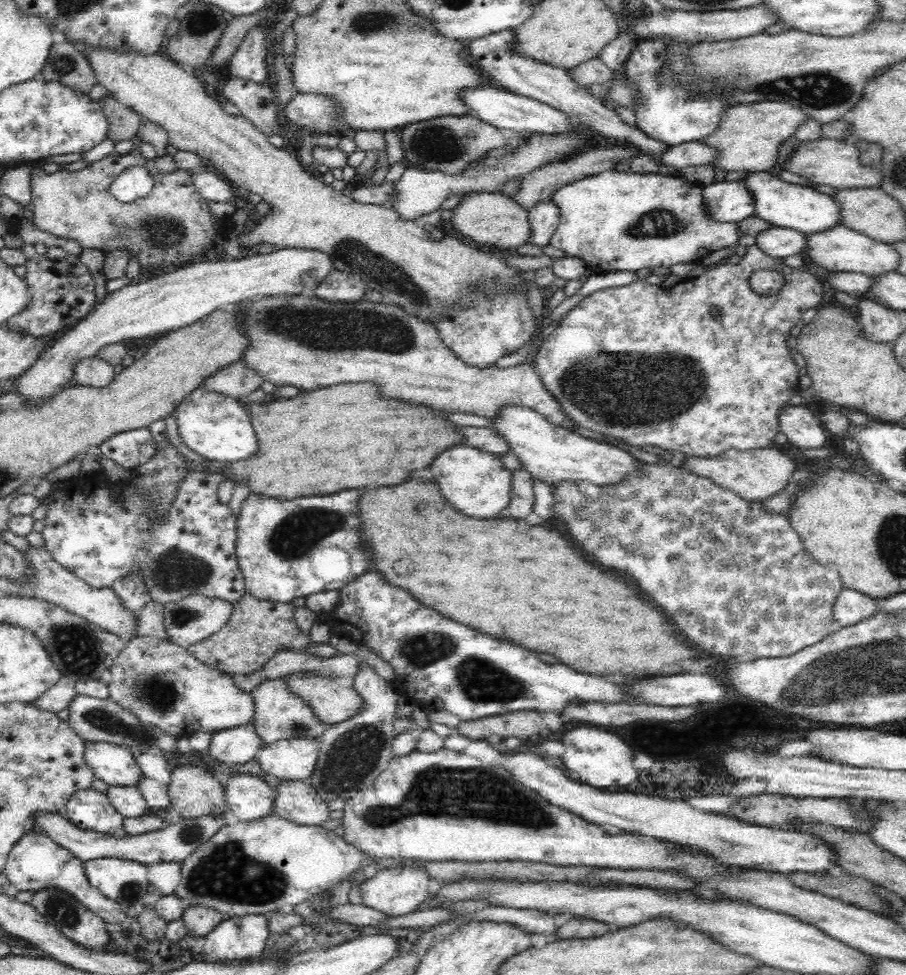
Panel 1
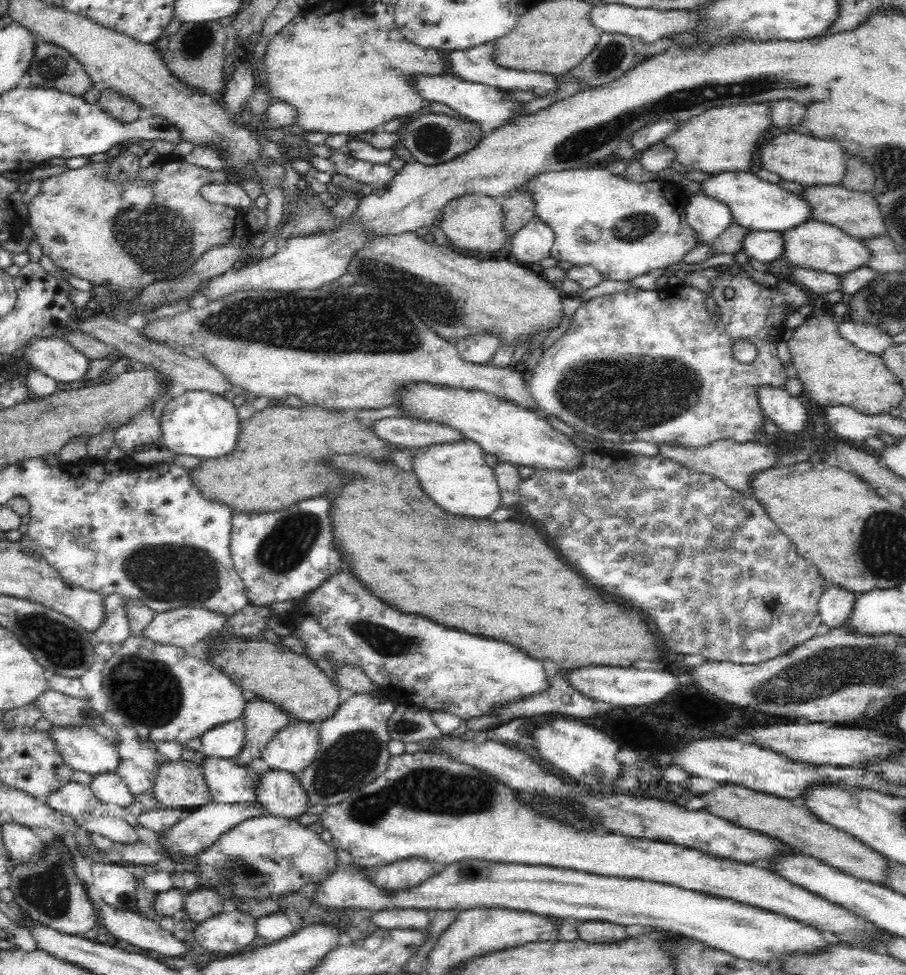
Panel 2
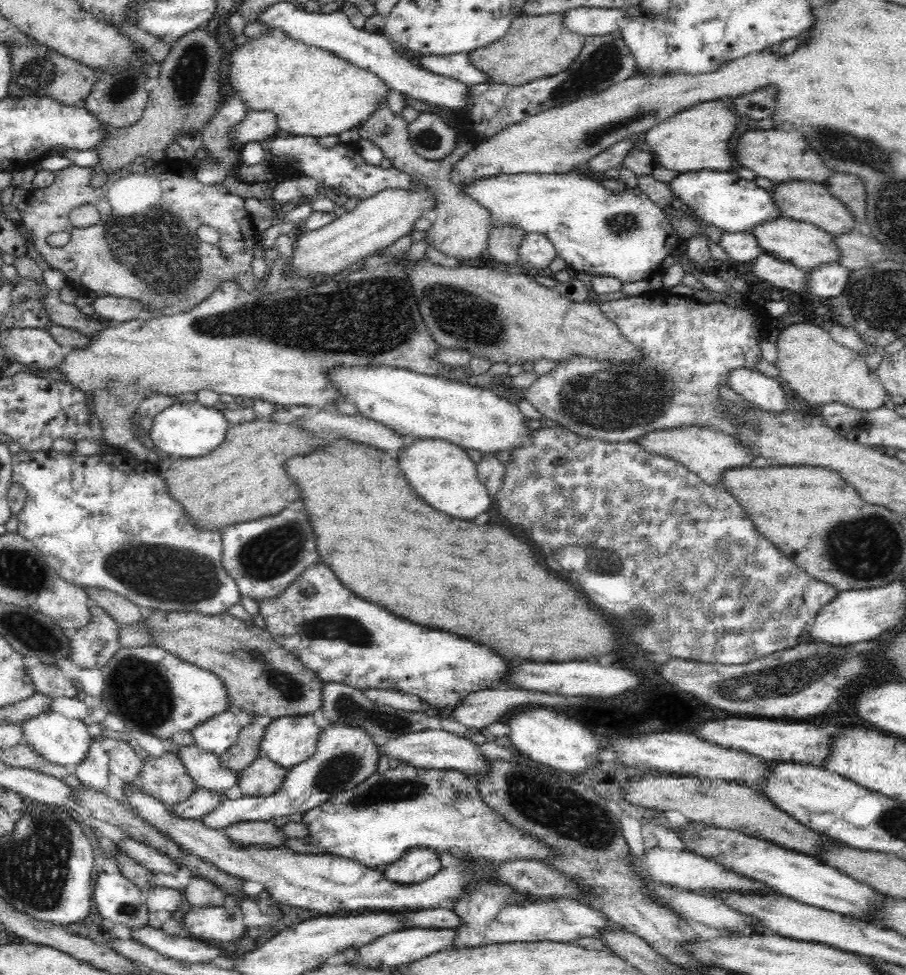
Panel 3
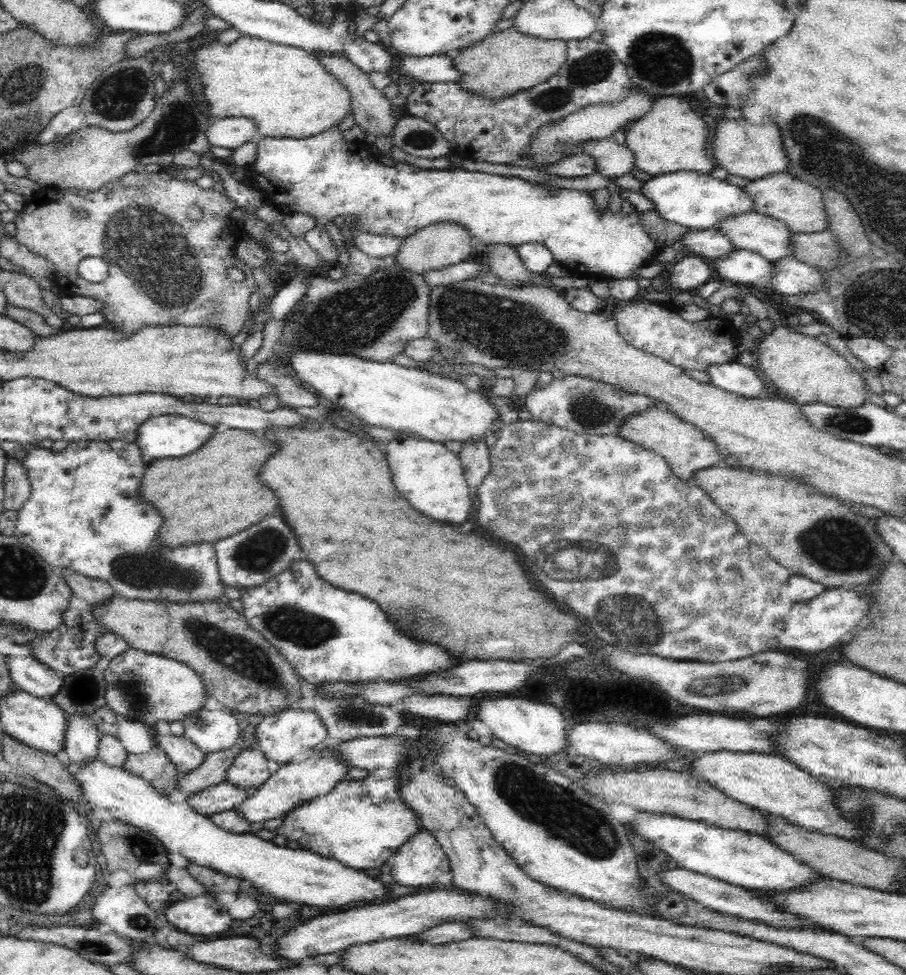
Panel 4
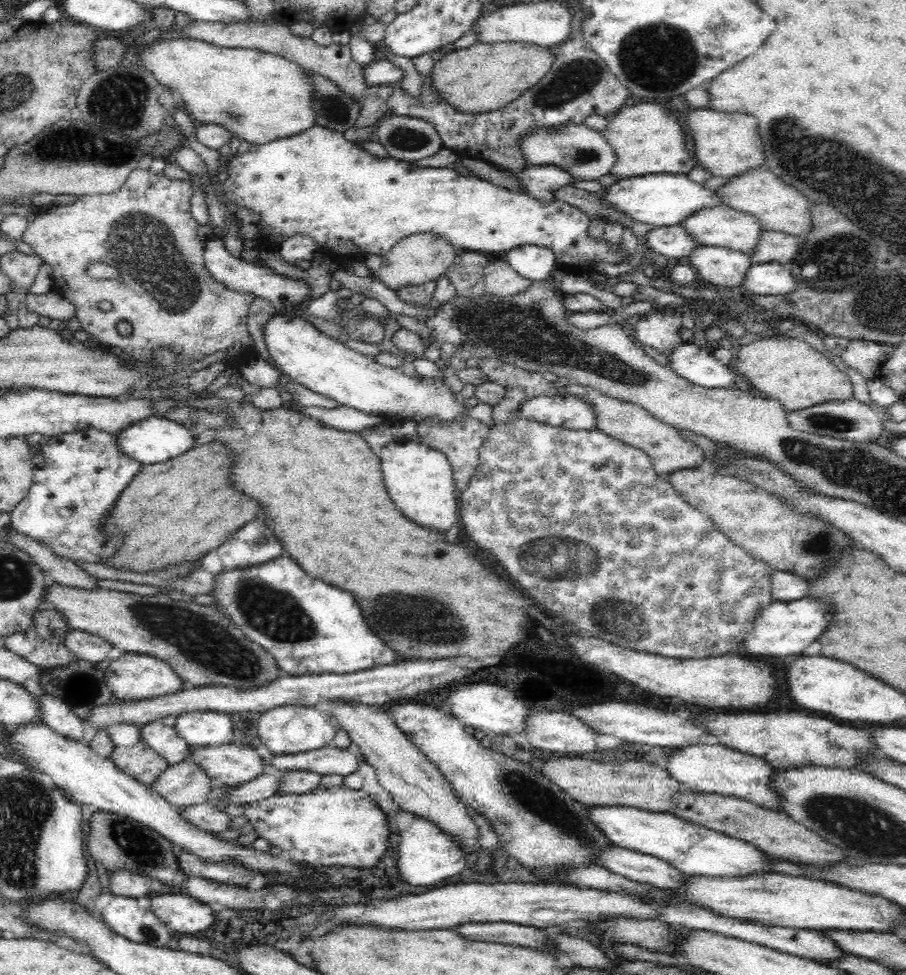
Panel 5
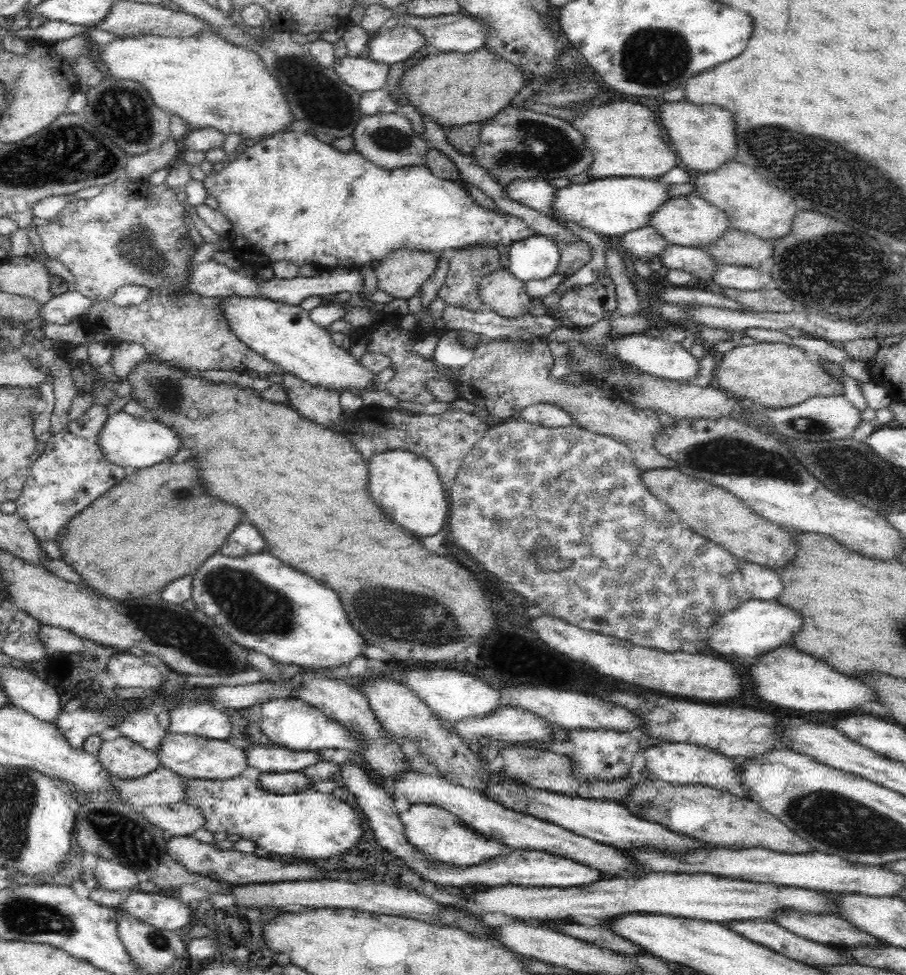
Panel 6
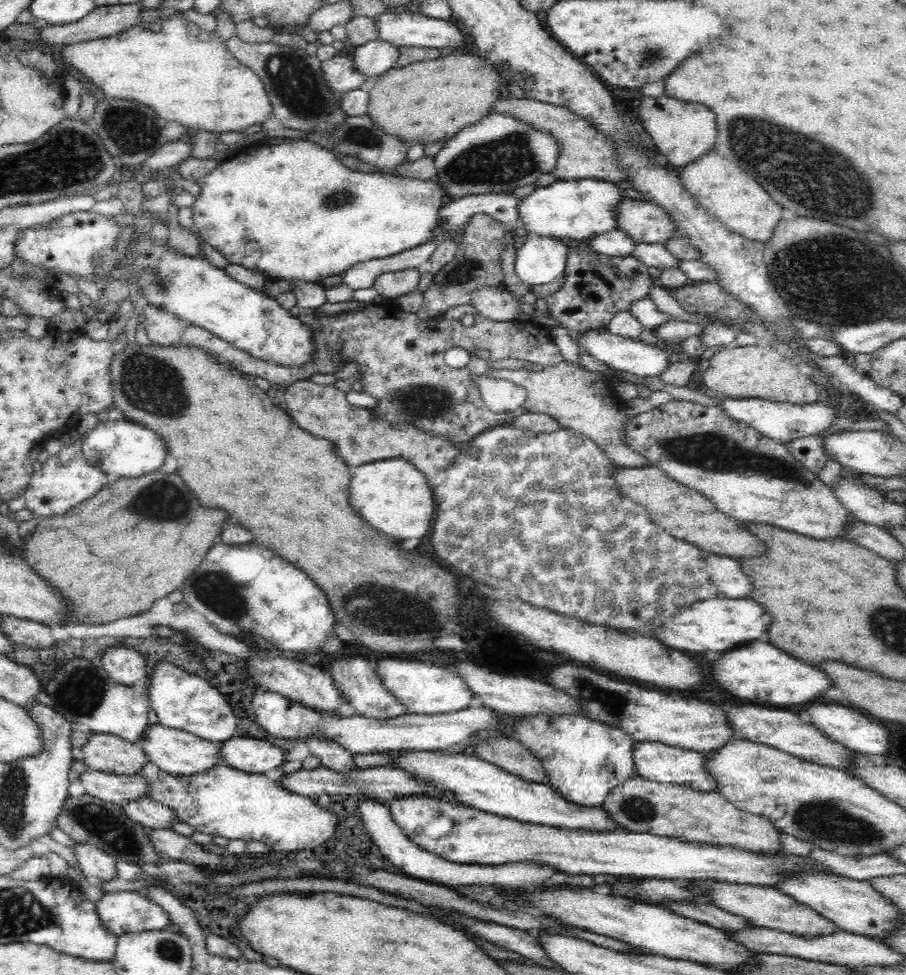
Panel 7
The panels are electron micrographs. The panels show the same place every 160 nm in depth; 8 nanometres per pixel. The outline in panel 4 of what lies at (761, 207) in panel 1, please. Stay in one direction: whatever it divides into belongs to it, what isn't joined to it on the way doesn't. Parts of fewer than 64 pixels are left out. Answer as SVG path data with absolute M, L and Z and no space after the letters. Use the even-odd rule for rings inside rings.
M677 171L651 177L638 191L652 203L657 215L687 229L707 230L720 226L722 219L753 211L753 200L744 188L712 178L708 173Z

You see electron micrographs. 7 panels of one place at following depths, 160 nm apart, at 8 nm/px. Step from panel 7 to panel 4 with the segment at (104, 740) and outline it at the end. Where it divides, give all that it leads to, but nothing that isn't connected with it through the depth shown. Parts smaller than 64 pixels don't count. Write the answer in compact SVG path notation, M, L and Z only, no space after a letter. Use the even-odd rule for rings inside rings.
M158 746L150 748L144 754L127 753L122 768L149 782L163 795L168 795L169 792L177 788L178 769Z

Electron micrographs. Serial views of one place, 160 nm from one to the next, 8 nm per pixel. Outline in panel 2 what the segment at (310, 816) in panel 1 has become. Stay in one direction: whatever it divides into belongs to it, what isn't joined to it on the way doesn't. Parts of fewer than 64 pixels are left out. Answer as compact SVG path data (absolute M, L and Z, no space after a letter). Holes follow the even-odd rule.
M268 768L258 774L256 781L256 801L265 806L270 815L293 819L309 807L298 774Z

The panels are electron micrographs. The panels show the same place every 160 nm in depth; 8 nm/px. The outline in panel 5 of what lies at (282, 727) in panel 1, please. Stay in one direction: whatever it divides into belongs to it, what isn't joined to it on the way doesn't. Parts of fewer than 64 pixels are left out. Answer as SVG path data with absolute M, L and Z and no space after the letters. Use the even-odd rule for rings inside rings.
M184 760L168 765L149 787L158 796L180 809L204 803L212 784L202 768L190 760Z

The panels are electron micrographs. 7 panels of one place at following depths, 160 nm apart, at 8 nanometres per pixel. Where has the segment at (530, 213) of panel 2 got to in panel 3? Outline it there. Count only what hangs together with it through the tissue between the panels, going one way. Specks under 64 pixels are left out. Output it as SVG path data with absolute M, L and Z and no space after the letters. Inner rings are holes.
M491 228L486 250L498 264L516 265L524 236L517 228Z

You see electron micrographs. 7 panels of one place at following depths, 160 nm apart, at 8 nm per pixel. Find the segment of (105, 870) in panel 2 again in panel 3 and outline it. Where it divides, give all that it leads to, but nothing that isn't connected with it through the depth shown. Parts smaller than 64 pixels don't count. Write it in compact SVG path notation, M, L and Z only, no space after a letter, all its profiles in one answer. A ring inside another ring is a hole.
M103 871L98 875L93 900L105 927L123 924L134 930L148 925L145 891L120 871L112 874Z

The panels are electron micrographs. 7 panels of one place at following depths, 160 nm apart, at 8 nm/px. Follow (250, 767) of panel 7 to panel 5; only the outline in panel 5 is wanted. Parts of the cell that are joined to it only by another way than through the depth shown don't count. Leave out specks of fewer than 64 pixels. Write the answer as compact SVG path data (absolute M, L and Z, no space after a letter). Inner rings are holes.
M324 747L308 752L274 755L270 754L269 763L280 772L290 772L291 770L306 770L320 774L340 774L346 776L356 772L360 762L364 762L360 753L358 756L350 754L347 749L336 747Z

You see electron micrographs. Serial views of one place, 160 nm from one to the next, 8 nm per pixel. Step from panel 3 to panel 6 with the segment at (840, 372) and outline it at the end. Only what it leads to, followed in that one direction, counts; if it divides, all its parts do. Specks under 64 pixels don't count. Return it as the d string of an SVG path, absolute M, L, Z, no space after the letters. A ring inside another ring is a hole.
M756 342L724 352L714 369L714 386L730 392L738 399L746 399L768 408L793 407L815 396L843 394L842 385L828 376L822 364L805 355L795 346L782 343Z

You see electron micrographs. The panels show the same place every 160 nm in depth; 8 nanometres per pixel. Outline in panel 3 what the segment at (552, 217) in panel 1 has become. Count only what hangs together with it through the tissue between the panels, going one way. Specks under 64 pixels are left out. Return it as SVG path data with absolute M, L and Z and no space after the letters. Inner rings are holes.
M525 234L519 247L518 264L545 269L556 258L557 252L550 240L542 234Z

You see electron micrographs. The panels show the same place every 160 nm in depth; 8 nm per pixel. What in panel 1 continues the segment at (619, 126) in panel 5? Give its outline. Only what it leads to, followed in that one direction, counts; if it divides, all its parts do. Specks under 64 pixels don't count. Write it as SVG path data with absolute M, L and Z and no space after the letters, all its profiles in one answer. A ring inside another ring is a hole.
M759 101L752 104L738 104L721 117L718 130L698 143L716 149L717 156L710 164L726 173L744 171L746 173L765 172L773 168L778 156L778 146L797 132L797 128L810 116L790 104L777 101Z

